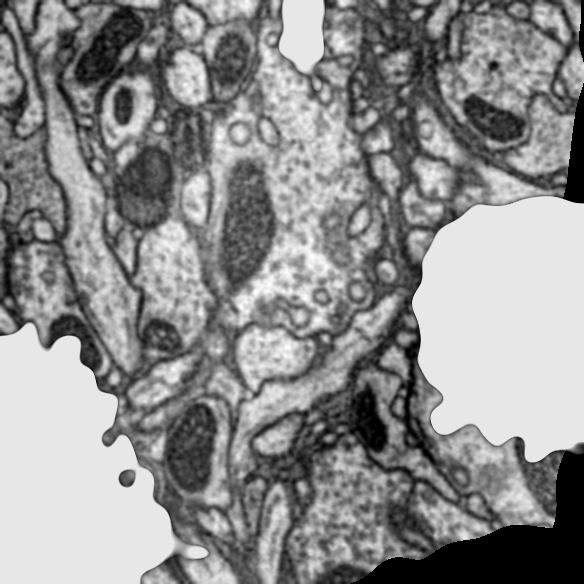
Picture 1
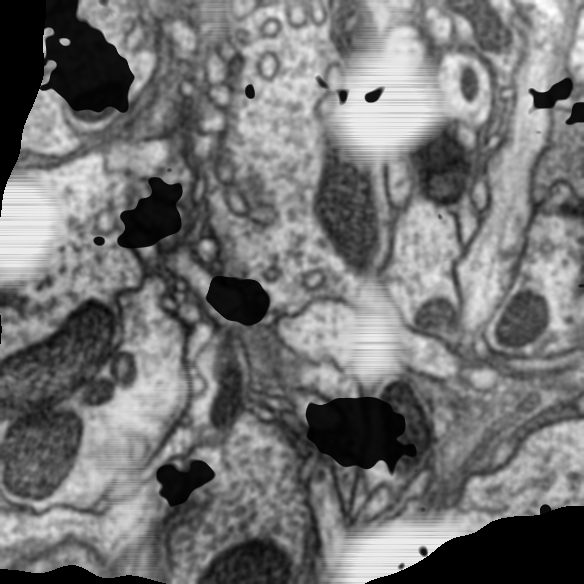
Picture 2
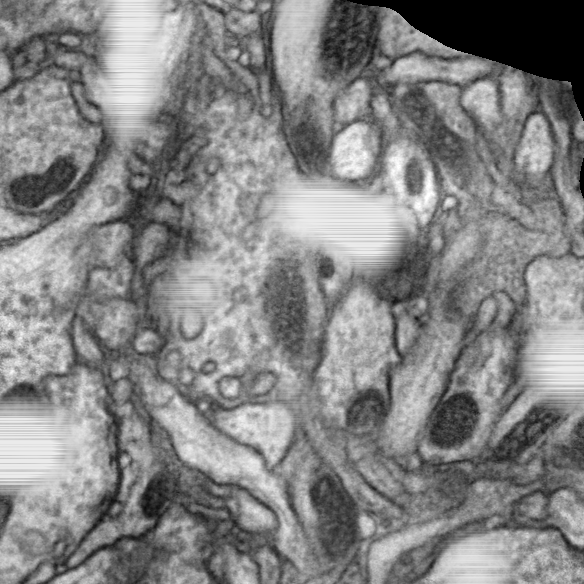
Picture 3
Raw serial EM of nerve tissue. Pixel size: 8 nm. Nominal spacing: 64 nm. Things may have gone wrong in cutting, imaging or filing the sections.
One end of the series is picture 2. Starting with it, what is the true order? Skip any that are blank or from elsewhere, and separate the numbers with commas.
2, 1, 3

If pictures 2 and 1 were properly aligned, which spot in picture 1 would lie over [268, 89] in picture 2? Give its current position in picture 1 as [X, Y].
[324, 112]

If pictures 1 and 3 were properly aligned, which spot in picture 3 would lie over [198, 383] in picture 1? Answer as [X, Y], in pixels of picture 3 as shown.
[328, 457]

